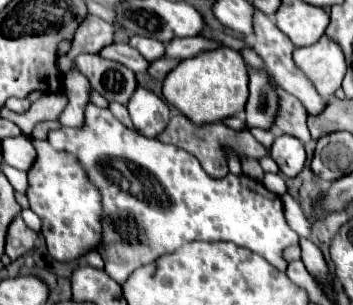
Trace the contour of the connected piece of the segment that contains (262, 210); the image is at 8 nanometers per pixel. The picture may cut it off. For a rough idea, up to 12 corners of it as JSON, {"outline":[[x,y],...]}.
{"outline":[[86,105],[48,133],[102,195],[104,271],[232,241],[284,271],[298,245],[256,179]]}

